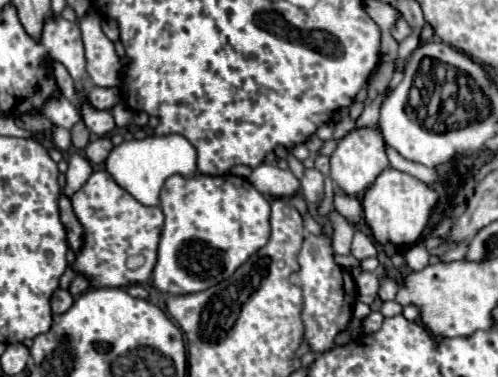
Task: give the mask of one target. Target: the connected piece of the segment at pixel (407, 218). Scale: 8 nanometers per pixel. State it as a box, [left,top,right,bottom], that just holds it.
[362,168,440,244]

